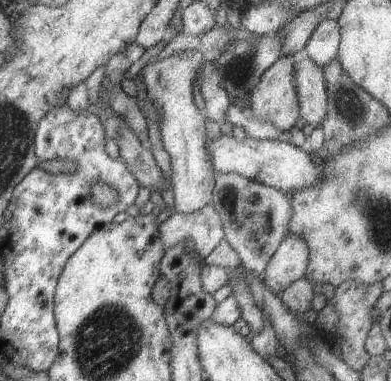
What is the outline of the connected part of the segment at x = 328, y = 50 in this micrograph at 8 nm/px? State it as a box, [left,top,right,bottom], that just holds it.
[304,19,341,68]

